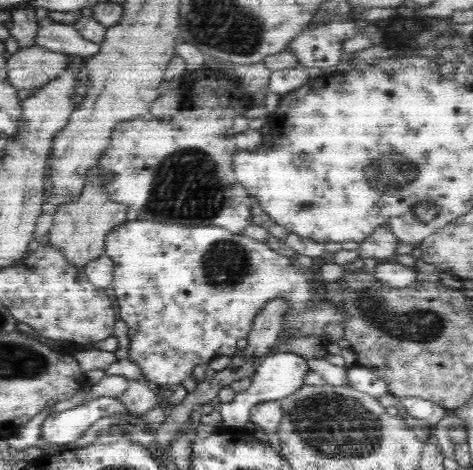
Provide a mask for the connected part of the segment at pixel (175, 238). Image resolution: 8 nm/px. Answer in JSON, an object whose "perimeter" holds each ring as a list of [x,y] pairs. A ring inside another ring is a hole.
{"perimeter":[[[131,216],[107,235],[105,253],[114,265],[111,291],[119,306],[118,315],[127,324],[127,337],[130,339],[127,359],[141,368],[142,379],[154,387],[167,384],[175,388],[191,376],[196,365],[208,364],[221,355],[235,355],[239,351],[237,341],[241,337],[248,337],[253,319],[271,299],[284,297],[288,301],[288,313],[281,330],[289,333],[293,339],[307,335],[325,337],[325,327],[329,323],[343,326],[348,320],[343,306],[335,306],[321,298],[315,300],[321,291],[321,284],[309,279],[303,269],[297,269],[291,255],[289,258],[285,253],[279,254],[266,242],[223,227],[178,223],[163,225]]]}

